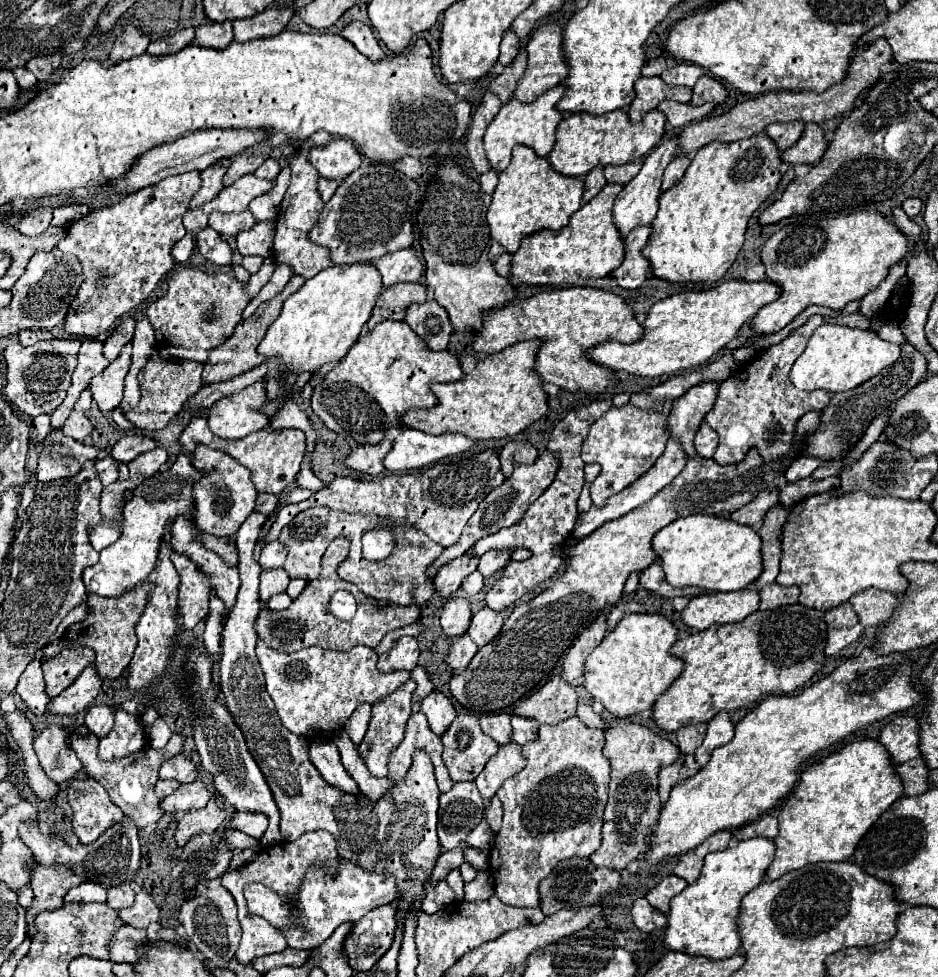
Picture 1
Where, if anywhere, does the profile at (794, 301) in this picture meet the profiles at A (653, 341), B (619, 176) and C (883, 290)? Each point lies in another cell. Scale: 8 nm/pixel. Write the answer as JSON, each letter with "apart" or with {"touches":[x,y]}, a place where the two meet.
{"A":{"touches":[772,301]},"B":"apart","C":{"touches":[883,280]}}

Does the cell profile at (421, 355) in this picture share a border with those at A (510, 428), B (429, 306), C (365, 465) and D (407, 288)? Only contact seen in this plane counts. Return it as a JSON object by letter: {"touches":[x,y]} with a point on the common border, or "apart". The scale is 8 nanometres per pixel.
{"A":{"touches":[430,394]},"B":{"touches":[423,338]},"C":{"touches":[371,443]},"D":{"touches":[383,321]}}

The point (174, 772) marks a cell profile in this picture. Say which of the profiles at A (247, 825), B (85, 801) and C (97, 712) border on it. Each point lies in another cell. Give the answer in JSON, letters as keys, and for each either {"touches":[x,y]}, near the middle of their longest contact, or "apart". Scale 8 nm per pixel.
{"A":"apart","B":"apart","C":"apart"}

